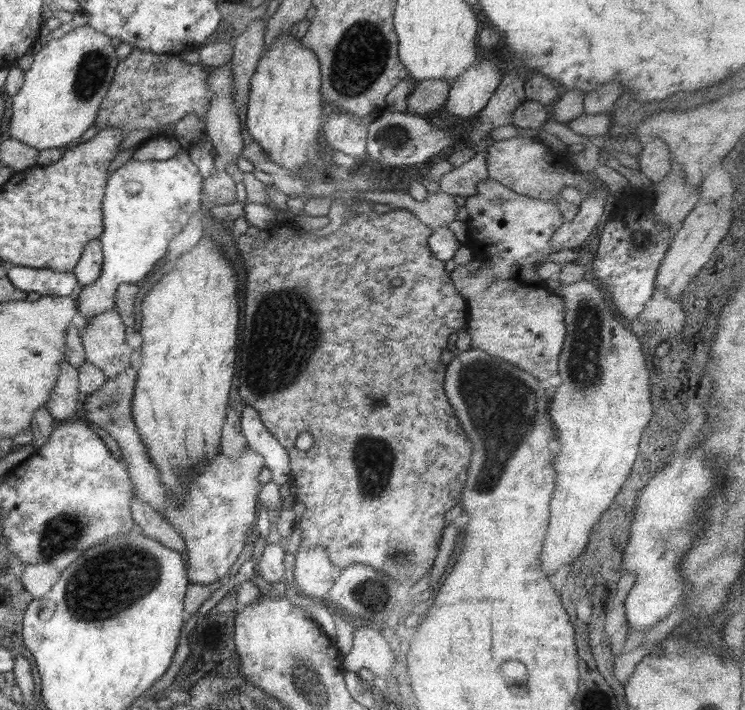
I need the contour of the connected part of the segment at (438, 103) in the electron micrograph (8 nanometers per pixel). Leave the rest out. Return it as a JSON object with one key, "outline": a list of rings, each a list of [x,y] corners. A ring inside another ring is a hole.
{"outline":[[[422,80],[407,97],[405,112],[429,117],[442,108],[450,90],[451,84],[447,80]]]}

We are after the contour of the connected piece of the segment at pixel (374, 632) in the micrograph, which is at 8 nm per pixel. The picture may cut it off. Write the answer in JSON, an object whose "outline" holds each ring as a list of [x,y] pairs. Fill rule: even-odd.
{"outline":[[[372,625],[356,627],[353,643],[352,651],[343,658],[345,670],[352,670],[358,674],[362,668],[368,668],[376,677],[391,670],[394,662],[392,648],[377,627]]]}

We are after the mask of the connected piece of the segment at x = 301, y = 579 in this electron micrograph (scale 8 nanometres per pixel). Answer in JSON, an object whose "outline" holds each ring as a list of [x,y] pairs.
{"outline":[[[322,545],[299,547],[297,551],[294,581],[299,594],[324,602],[341,570],[334,567]]]}

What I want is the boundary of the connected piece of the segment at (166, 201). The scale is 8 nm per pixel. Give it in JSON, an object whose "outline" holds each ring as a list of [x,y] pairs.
{"outline":[[[186,152],[177,153],[169,161],[164,160],[128,160],[124,166],[116,169],[108,178],[102,203],[104,230],[99,237],[104,260],[100,276],[88,284],[79,287],[78,311],[86,321],[88,319],[114,308],[114,298],[118,285],[122,283],[141,284],[144,276],[148,275],[156,261],[164,258],[168,252],[170,240],[182,232],[192,215],[201,207],[204,178],[200,175],[194,162]]]}

